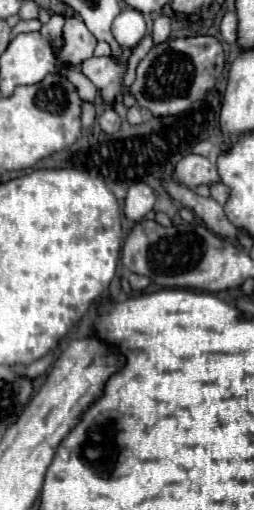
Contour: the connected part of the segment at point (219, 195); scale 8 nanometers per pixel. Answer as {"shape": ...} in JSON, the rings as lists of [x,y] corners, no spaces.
{"shape":[[[218,182],[218,184],[212,184],[212,186],[210,186],[210,196],[212,196],[216,202],[224,204],[224,202],[228,200],[228,196],[230,196],[230,190],[228,190],[228,186],[224,186],[222,182]]]}

